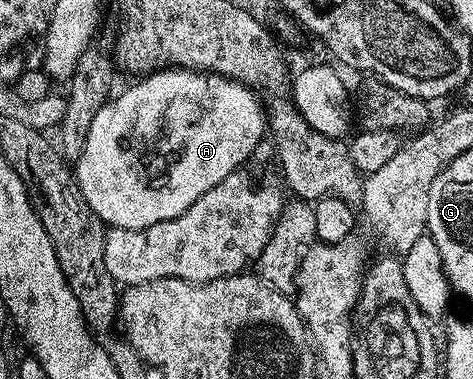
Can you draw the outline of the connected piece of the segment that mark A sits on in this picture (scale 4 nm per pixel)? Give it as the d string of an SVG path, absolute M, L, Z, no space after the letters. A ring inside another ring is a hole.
M163 69L139 78L127 91L122 91L117 95L118 92L99 109L96 117L92 117L92 129L88 129L84 153L80 153L80 157L76 160L76 178L78 188L84 193L84 201L88 201L88 205L101 217L103 224L110 227L143 231L146 227L156 225L160 221L180 217L180 213L184 213L184 209L188 209L188 205L196 205L196 201L200 201L200 197L204 197L204 193L208 193L208 189L220 185L220 181L224 181L224 177L228 177L228 173L239 170L245 164L242 162L253 156L254 150L264 140L268 131L264 103L258 92L242 83L237 83L235 79L226 78L225 75Z

